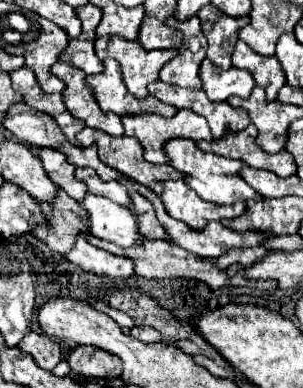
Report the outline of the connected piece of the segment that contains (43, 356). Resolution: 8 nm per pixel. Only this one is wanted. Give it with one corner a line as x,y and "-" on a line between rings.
29,332
21,340
19,348
23,352
29,352
35,358
37,366
43,368
43,370
53,370
59,364
59,360
61,360
61,348
59,348
59,344
53,338
45,336
45,334

